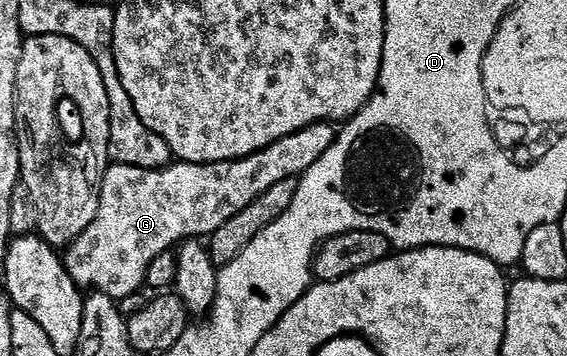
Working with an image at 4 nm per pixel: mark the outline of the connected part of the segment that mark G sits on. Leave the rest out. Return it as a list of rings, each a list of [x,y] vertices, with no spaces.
[[[316,122],[263,148],[258,154],[236,158],[234,162],[202,164],[178,161],[166,166],[164,170],[110,165],[101,185],[101,203],[95,220],[91,220],[87,232],[83,232],[83,236],[79,236],[64,251],[63,261],[71,280],[75,280],[75,284],[86,291],[105,293],[116,300],[138,293],[145,286],[147,268],[151,268],[151,260],[155,260],[155,256],[170,253],[186,240],[201,240],[212,236],[220,226],[227,224],[227,220],[231,220],[231,216],[235,216],[235,212],[243,212],[247,204],[259,200],[259,196],[263,196],[267,188],[279,184],[279,180],[300,179],[305,170],[311,168],[311,164],[315,164],[315,160],[319,160],[319,156],[323,156],[327,148],[331,148],[338,133],[338,127],[334,123]]]

